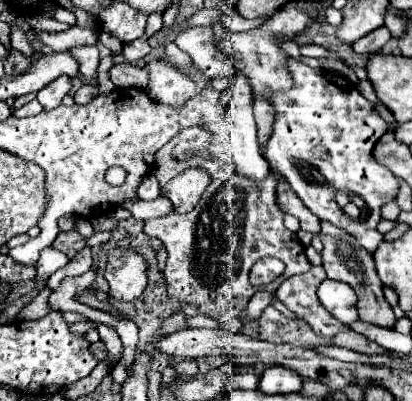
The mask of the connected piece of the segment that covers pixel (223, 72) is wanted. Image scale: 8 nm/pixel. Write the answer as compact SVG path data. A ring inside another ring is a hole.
M195 26L177 34L175 44L185 50L193 64L203 70L207 78L227 78L233 80L233 66L225 54L219 54L215 46L211 46L211 26Z

